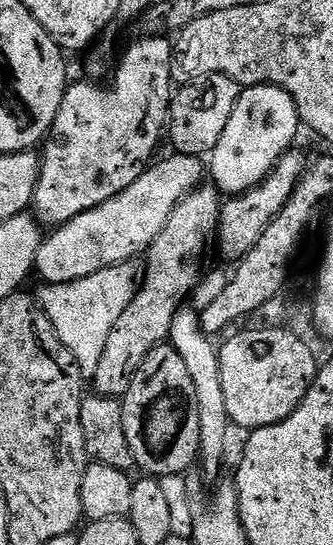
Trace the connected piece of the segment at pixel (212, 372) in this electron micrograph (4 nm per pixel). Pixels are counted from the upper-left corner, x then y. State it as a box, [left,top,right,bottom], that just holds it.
[169,304,232,477]

